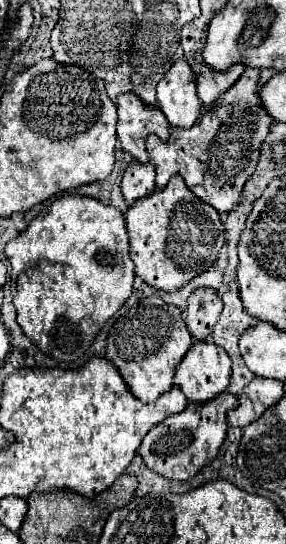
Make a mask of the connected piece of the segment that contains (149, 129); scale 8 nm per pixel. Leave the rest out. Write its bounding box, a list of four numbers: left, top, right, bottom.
[117,94,169,164]

